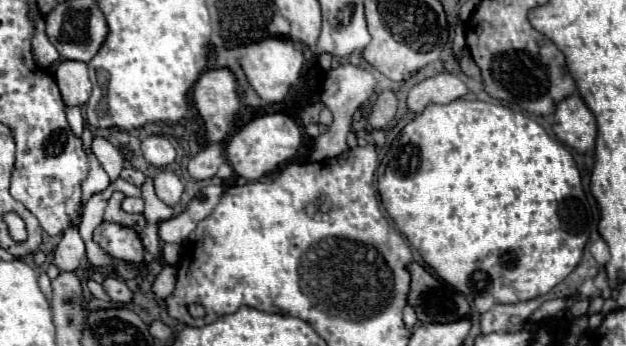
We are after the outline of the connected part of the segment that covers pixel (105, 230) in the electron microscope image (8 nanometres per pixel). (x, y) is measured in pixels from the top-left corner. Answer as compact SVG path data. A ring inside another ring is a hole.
M101 223L95 229L93 239L115 259L123 259L127 263L143 263L143 253L145 253L143 243L137 237L137 233L129 227Z

